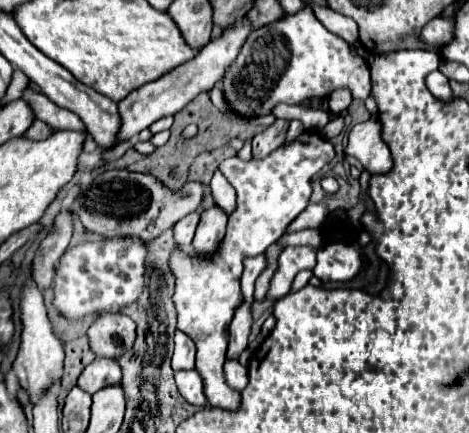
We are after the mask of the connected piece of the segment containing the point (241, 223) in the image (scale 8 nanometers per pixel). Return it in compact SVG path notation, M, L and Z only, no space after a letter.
M315 130L303 132L293 144L277 148L271 156L263 160L251 158L249 162L237 156L227 158L219 164L221 174L237 190L237 210L227 220L227 234L219 254L209 260L193 258L183 250L175 250L171 256L171 270L177 278L175 288L175 308L177 308L177 330L185 332L197 346L195 370L199 372L205 396L213 408L235 412L241 406L241 392L233 390L223 372L229 324L235 308L241 302L239 280L243 274L243 260L249 256L259 256L285 234L287 226L307 208L311 198L311 176L317 174L325 164L335 158L335 148L329 140L321 138Z

